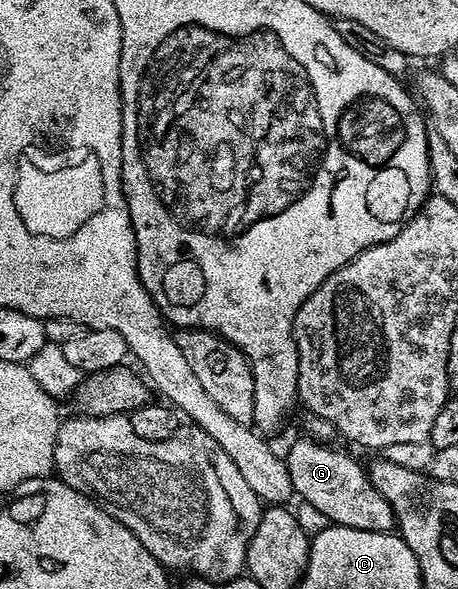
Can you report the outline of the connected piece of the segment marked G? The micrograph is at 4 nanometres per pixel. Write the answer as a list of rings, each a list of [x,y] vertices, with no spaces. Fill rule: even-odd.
[[[303,435],[286,452],[292,492],[301,497],[312,509],[317,509],[333,525],[354,527],[358,531],[374,531],[390,533],[396,529],[396,516],[382,499],[382,495],[372,486],[368,478],[368,470],[359,465],[352,457],[347,457],[340,449],[331,449],[328,443],[312,440],[311,436]]]

